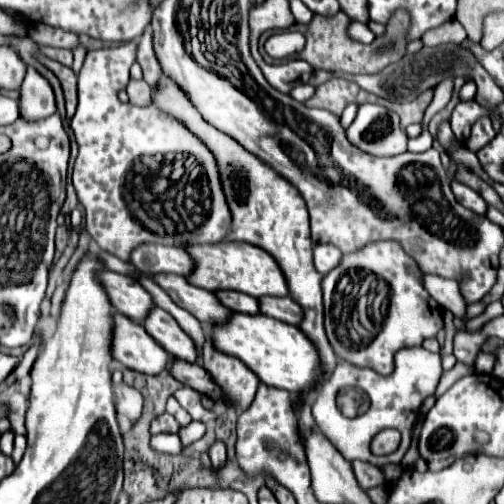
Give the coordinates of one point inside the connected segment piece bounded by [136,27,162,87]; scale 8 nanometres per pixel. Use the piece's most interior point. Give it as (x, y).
(145, 57)

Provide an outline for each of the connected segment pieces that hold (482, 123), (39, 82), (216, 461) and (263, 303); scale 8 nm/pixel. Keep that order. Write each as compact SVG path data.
M482 117L482 119L478 119L478 121L474 123L472 135L470 135L466 147L468 147L470 151L476 151L478 147L484 147L486 143L490 143L494 137L496 137L496 131L494 131L494 127L492 127L492 121L490 121L488 117Z
M28 67L26 71L18 105L20 105L20 117L24 121L40 121L56 113L56 103L50 83L32 67Z
M216 441L212 447L210 447L210 459L212 459L212 465L214 469L220 469L226 465L226 447L222 441Z
M260 297L258 299L260 313L272 319L298 325L302 321L302 309L290 297Z

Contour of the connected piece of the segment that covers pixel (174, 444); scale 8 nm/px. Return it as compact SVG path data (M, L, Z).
M164 433L150 437L150 447L154 451L168 453L168 455L178 455L182 451L182 445L180 445L178 435L164 435Z

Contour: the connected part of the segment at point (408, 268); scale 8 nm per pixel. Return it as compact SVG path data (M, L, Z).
M380 241L376 245L364 247L360 253L346 253L336 269L328 273L322 281L324 291L324 327L328 341L338 355L338 359L368 367L378 375L390 375L394 371L394 353L406 347L422 345L424 339L436 337L444 329L442 307L428 297L420 281L420 269L416 269L412 257L396 245L396 241Z

